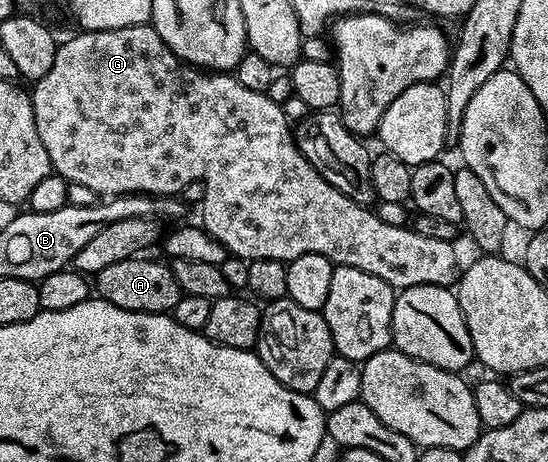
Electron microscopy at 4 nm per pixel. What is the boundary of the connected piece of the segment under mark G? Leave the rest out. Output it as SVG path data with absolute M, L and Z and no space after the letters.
M137 24L103 32L82 30L77 34L79 36L74 36L71 40L63 39L59 43L56 59L52 61L52 70L48 70L48 74L37 80L32 88L36 134L40 134L40 142L44 142L44 150L48 150L51 169L57 175L63 176L67 184L88 186L88 190L92 190L99 197L109 198L131 196L137 192L142 196L172 196L181 194L184 186L188 186L188 182L203 180L206 184L204 197L206 205L201 209L203 210L201 227L209 231L214 239L219 240L231 256L238 256L247 262L260 258L289 262L300 258L300 254L324 254L324 258L328 258L336 266L339 264L356 266L356 270L376 274L376 278L388 282L395 290L421 284L450 286L455 283L460 272L458 256L454 253L455 245L451 241L440 238L424 238L424 234L416 234L410 226L404 228L388 226L388 222L380 222L377 211L356 203L340 190L336 190L336 186L329 184L326 177L310 165L310 160L304 158L304 154L300 154L292 124L290 128L289 122L286 121L287 109L281 104L272 102L272 98L268 98L265 92L247 90L245 86L240 86L240 82L232 74L211 72L187 64L162 41L160 34L156 34L156 30L150 24Z

